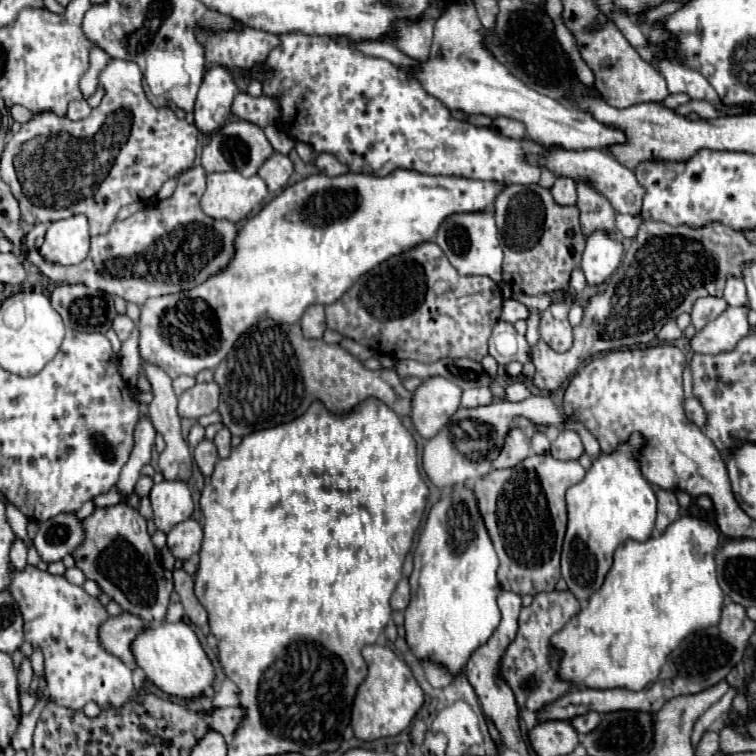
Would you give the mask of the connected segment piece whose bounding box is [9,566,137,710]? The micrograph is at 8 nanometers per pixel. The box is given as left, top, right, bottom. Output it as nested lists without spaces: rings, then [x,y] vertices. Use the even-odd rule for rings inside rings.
[[[27,566],[23,572],[13,570],[9,592],[21,608],[25,640],[43,650],[47,692],[53,702],[81,710],[91,700],[99,702],[101,708],[121,706],[131,700],[137,692],[131,670],[99,644],[97,628],[109,614],[97,598],[91,598],[81,586],[69,584],[63,576],[51,576],[35,566]]]

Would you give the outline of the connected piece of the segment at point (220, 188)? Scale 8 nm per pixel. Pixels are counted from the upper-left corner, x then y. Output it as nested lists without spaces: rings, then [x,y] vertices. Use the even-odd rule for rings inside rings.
[[[215,172],[207,176],[201,210],[215,220],[239,222],[267,196],[267,184],[259,176],[245,178],[239,172]]]

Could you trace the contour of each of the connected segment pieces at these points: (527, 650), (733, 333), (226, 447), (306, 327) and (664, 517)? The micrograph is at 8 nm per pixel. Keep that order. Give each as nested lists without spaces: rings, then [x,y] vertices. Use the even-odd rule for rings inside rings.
[[[541,592],[533,598],[533,604],[521,610],[519,616],[519,632],[517,638],[509,644],[505,656],[503,656],[503,670],[501,676],[507,680],[511,690],[515,692],[515,698],[519,704],[525,704],[527,710],[537,712],[545,704],[555,702],[559,696],[563,696],[571,684],[561,682],[557,678],[557,662],[559,654],[549,646],[549,640],[555,632],[559,632],[571,616],[575,616],[581,610],[577,598],[569,592]]]
[[[729,306],[719,318],[709,322],[691,338],[691,350],[701,354],[717,354],[731,350],[743,336],[749,334],[749,310],[749,306]]]
[[[221,428],[213,442],[219,450],[219,458],[227,458],[231,454],[231,432],[227,428]]]
[[[309,306],[301,318],[301,330],[305,338],[321,338],[325,332],[325,312],[323,306]]]
[[[657,490],[657,522],[655,528],[663,532],[671,522],[681,516],[681,508],[677,504],[677,496],[671,490]]]

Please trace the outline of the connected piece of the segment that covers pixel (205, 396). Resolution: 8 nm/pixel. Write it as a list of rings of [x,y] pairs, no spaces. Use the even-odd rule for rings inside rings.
[[[203,382],[195,384],[191,390],[179,396],[179,416],[181,418],[201,418],[205,414],[211,414],[217,410],[219,404],[219,386],[215,382]]]

